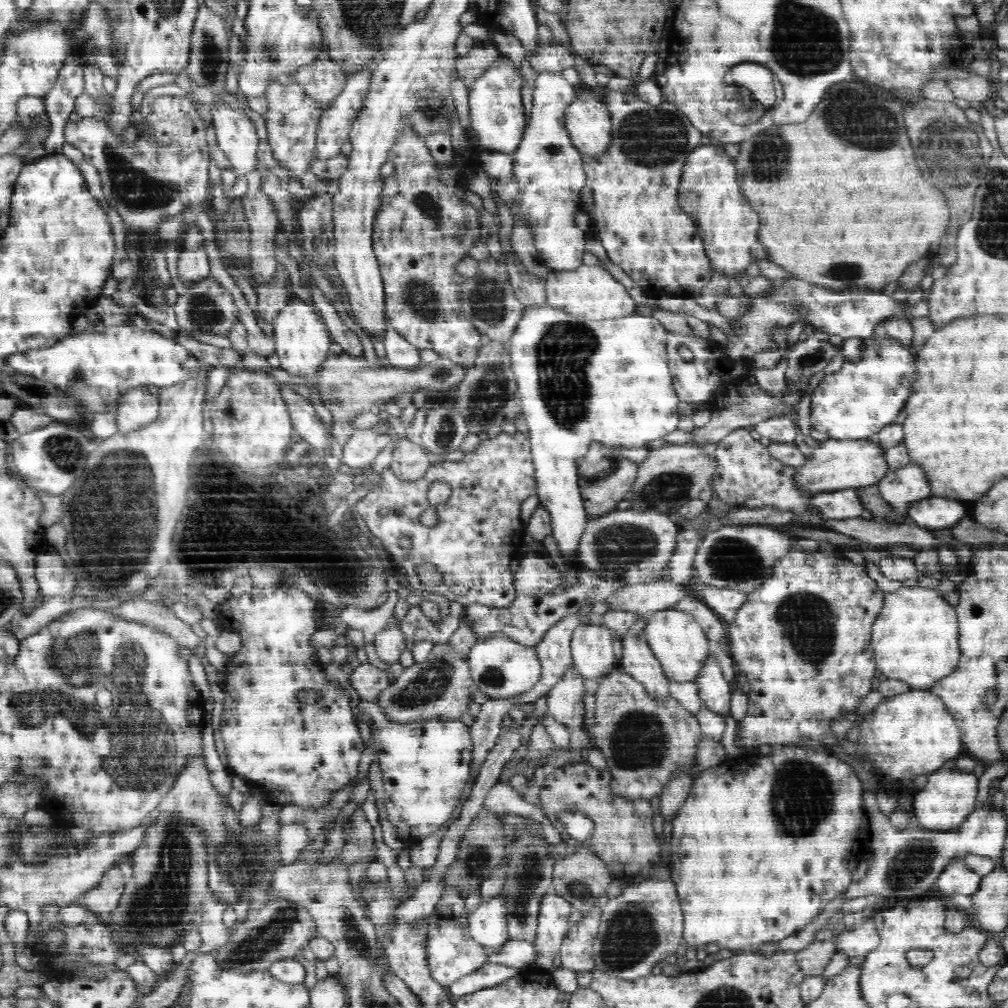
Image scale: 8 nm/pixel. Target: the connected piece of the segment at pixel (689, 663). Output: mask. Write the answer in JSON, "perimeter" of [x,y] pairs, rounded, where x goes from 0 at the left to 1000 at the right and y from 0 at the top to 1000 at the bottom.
{"perimeter":[[[661,604],[642,610],[637,632],[645,640],[663,675],[683,677],[691,673],[704,655],[707,638],[692,616],[682,607]]]}

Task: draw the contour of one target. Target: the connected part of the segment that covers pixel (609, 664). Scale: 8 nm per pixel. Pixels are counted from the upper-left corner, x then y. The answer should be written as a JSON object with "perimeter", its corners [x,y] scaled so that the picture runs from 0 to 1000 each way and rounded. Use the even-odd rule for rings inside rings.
{"perimeter":[[[574,619],[566,630],[568,662],[577,672],[585,674],[597,673],[614,664],[609,649],[609,637],[613,632],[617,630],[599,620]]]}

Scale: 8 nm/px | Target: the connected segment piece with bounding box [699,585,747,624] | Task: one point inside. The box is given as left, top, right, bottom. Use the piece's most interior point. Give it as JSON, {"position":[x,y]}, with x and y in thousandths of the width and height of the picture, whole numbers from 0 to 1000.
{"position":[718,597]}

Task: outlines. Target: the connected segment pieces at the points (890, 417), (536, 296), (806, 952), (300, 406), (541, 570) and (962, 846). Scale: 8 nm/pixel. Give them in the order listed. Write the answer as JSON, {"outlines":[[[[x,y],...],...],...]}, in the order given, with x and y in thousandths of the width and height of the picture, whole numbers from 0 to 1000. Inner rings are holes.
{"outlines":[[[[863,333],[857,336],[858,350],[853,359],[839,359],[833,367],[825,368],[814,377],[805,393],[804,421],[812,429],[817,429],[825,436],[860,436],[874,425],[883,421],[897,405],[901,393],[905,391],[905,381],[910,377],[910,351],[905,351],[903,342],[883,333]]],[[[502,248],[500,249],[500,254],[506,282],[514,298],[520,304],[542,303],[541,278],[525,270],[511,250],[505,252],[504,248]]],[[[818,931],[815,934],[808,933],[800,940],[789,944],[790,954],[800,965],[800,968],[814,968],[823,954],[823,950],[829,946],[826,931]]],[[[280,379],[276,382],[278,382],[278,388],[280,388],[280,394],[286,402],[286,409],[293,427],[293,435],[304,437],[308,440],[309,446],[313,448],[326,444],[329,452],[338,455],[340,442],[331,435],[327,422],[321,422],[321,418],[314,412],[307,396],[292,390]]],[[[529,548],[516,552],[516,556],[516,564],[509,571],[514,591],[542,590],[560,578],[556,563]]],[[[867,787],[856,789],[856,803],[861,810],[860,841],[866,846],[866,853],[862,855],[859,869],[841,879],[838,893],[863,887],[886,889],[889,892],[894,889],[915,889],[930,879],[931,869],[948,849],[969,847],[983,851],[987,857],[993,855],[994,843],[998,837],[998,809],[994,803],[987,803],[983,796],[963,806],[949,823],[938,825],[911,821],[890,822],[873,805]]]]}

